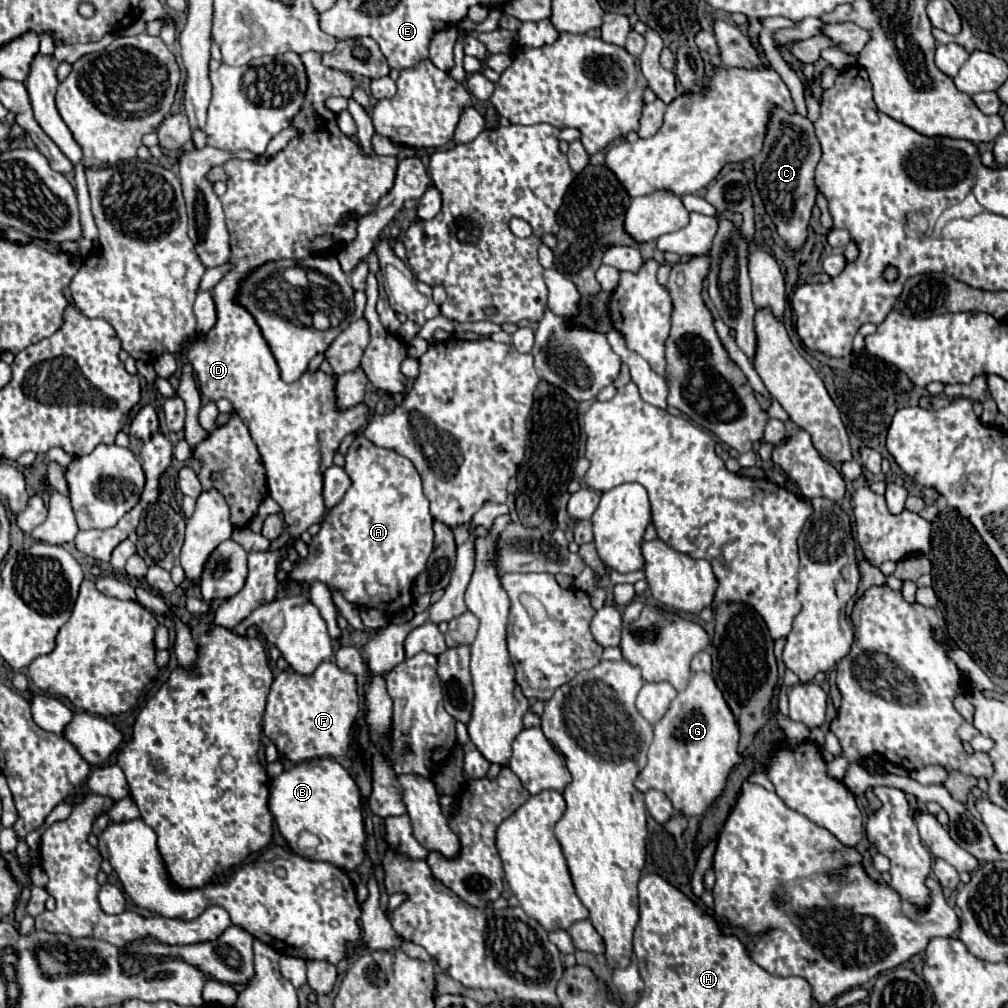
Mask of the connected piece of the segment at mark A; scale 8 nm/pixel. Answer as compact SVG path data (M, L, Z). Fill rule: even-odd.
M363 435L355 437L345 461L345 473L351 477L351 487L347 489L343 501L335 505L321 521L321 531L309 543L311 553L305 559L297 559L287 577L299 585L313 585L315 581L321 581L331 591L337 589L357 607L373 607L381 613L389 611L389 615L393 615L411 607L411 585L425 569L433 551L433 517L429 513L429 501L423 495L421 477L413 463L391 449L373 445Z

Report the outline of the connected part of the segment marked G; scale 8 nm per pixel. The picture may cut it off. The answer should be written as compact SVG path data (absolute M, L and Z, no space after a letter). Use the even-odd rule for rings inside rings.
M693 673L687 689L675 697L669 713L655 725L655 739L647 755L649 761L647 761L647 767L639 773L635 787L643 793L649 789L663 791L673 801L673 807L687 817L705 815L711 803L723 793L731 769L745 761L745 757L739 753L739 739L741 739L741 731L737 727L737 717L729 709L713 677L709 673Z

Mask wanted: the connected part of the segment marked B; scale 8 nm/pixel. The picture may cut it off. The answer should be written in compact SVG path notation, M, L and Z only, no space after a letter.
M309 759L297 763L291 769L285 769L279 777L273 779L269 809L275 817L279 833L295 853L299 853L299 833L311 831L321 839L315 861L327 861L343 871L351 871L365 857L365 829L359 795L361 793L357 783L335 759Z

